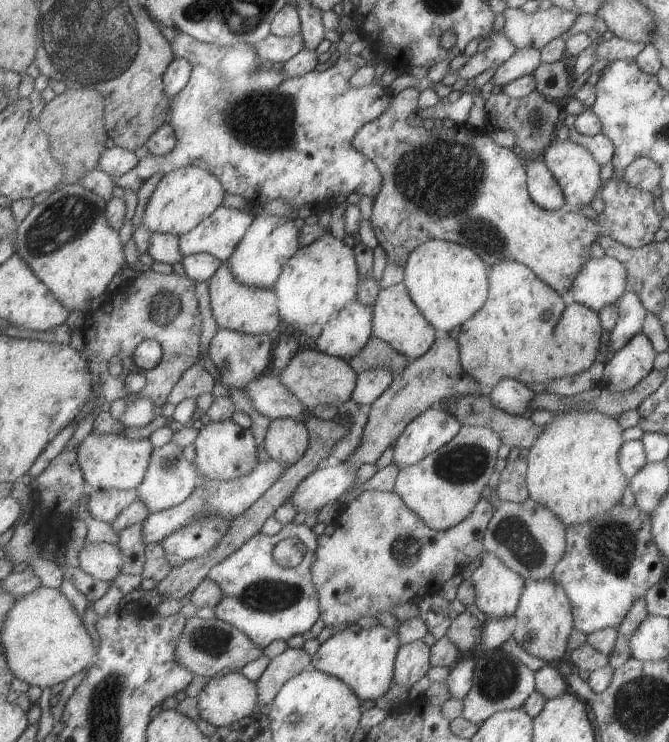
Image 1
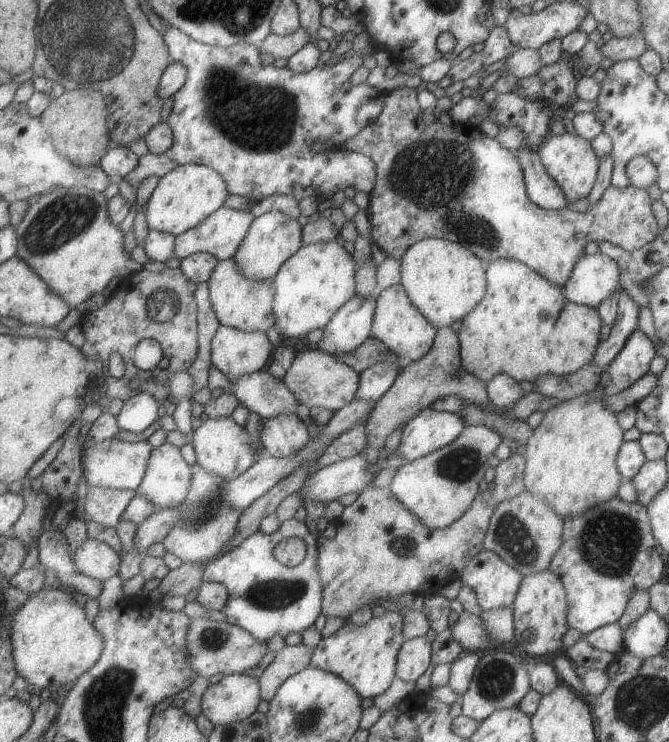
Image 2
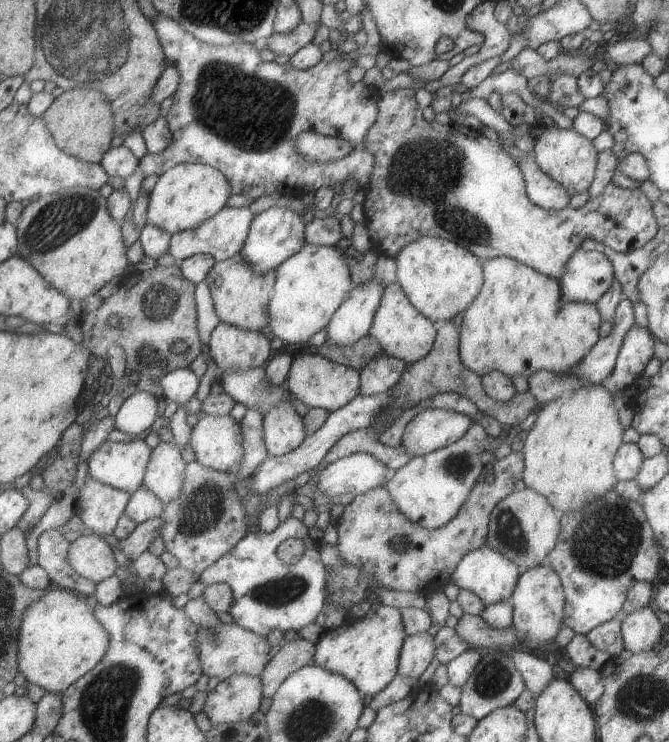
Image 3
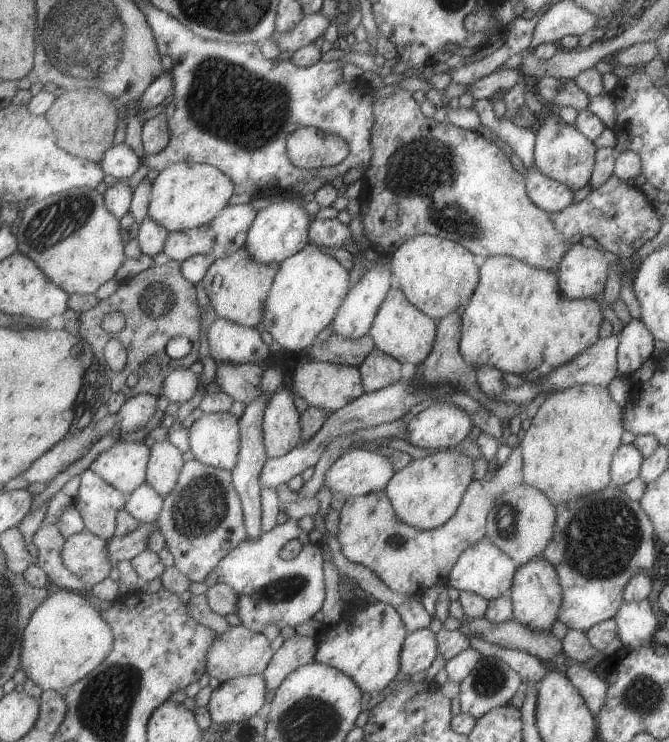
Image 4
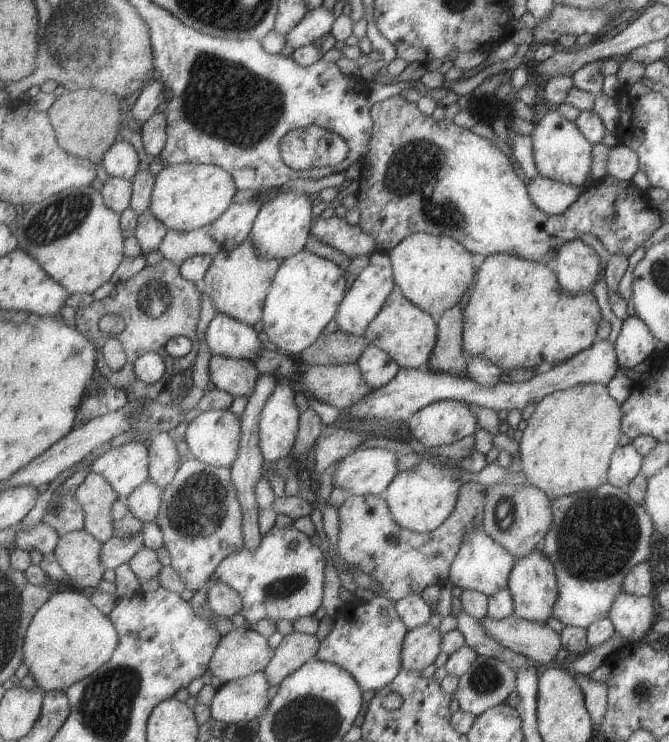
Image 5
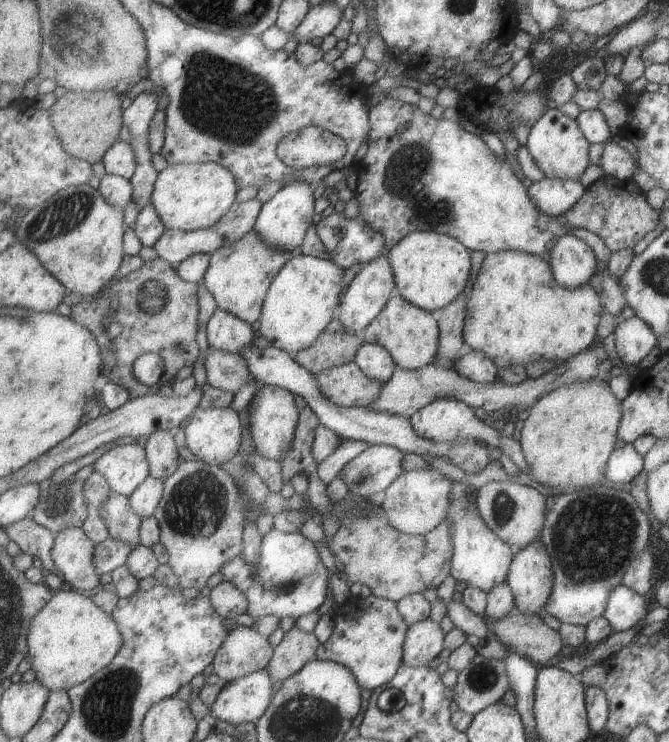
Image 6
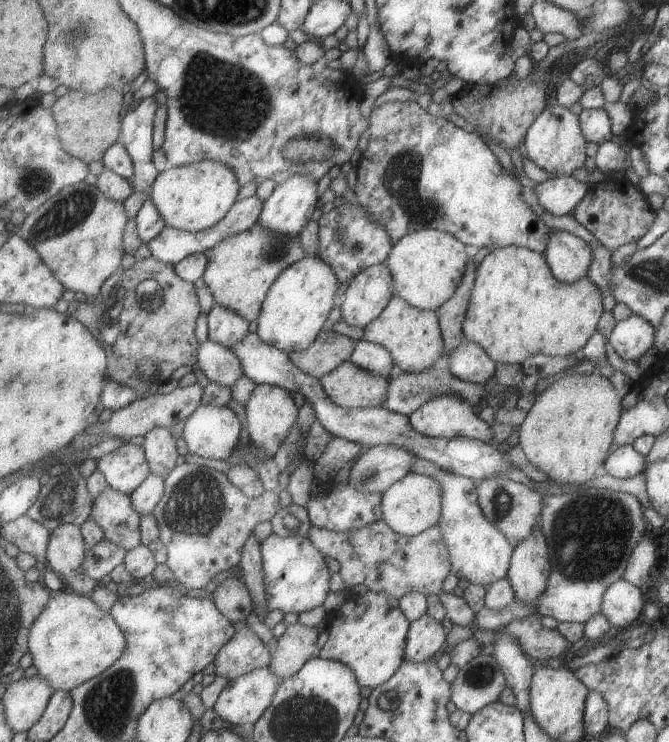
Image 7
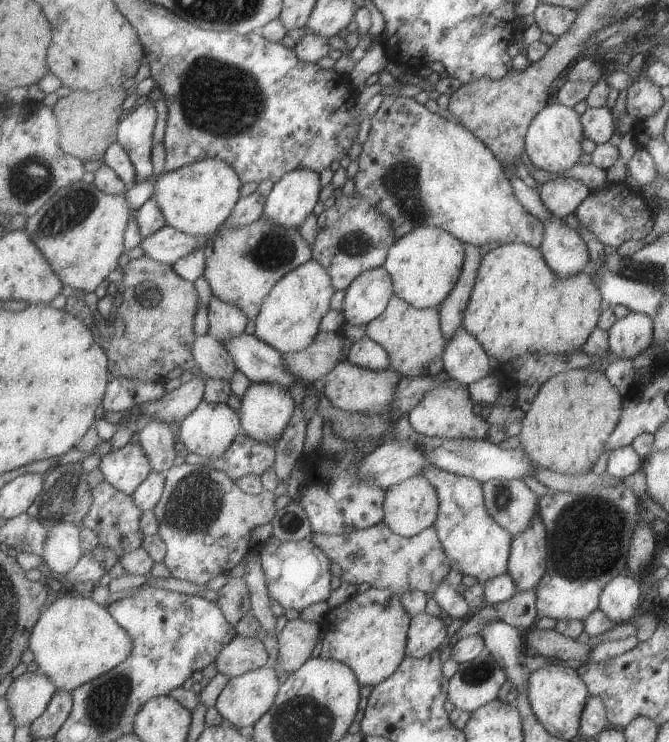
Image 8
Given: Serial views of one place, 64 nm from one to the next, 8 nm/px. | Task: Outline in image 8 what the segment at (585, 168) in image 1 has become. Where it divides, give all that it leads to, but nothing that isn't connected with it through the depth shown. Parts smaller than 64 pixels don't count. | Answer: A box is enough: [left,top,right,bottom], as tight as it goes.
[524,102,583,173]

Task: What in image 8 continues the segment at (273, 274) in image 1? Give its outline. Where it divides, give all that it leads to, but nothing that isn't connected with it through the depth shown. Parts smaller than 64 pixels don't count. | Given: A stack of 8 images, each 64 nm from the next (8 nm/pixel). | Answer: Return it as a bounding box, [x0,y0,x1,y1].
[264,168,323,229]

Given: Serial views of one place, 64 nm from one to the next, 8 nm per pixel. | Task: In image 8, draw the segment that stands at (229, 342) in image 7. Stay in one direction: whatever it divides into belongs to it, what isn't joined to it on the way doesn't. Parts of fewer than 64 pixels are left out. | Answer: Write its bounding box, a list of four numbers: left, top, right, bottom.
[208,296,249,341]

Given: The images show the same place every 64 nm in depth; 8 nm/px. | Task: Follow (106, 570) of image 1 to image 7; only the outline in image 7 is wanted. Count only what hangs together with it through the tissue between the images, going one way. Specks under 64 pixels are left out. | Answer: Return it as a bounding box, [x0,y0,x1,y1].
[46,523,101,596]

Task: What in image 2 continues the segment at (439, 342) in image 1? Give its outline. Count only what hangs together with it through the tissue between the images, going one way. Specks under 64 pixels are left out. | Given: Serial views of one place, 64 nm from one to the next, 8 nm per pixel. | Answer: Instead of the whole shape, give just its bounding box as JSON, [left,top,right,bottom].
[362,327,496,463]

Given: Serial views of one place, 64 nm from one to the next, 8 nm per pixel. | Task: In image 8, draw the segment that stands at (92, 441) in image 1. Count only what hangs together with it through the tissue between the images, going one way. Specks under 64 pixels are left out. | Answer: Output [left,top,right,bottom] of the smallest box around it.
[100,443,154,495]

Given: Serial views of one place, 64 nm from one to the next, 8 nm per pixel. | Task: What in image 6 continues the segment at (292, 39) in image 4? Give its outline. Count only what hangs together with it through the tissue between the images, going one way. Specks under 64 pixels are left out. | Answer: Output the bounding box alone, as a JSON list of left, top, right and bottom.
[292,2,343,44]

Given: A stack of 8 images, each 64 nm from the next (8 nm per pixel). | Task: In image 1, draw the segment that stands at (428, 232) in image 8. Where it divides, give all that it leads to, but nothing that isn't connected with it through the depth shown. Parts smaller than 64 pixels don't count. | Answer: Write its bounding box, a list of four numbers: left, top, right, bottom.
[403,240,491,333]

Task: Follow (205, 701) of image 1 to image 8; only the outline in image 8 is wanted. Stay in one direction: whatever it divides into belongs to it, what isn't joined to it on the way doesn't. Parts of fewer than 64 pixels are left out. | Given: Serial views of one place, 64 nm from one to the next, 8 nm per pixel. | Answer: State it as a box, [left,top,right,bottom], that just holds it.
[216,667,281,726]

